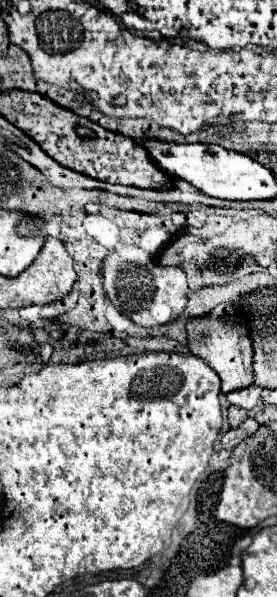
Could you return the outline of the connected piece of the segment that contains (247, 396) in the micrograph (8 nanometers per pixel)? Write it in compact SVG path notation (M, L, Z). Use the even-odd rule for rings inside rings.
M249 385L245 389L237 389L227 393L227 401L235 407L243 407L247 411L253 411L257 407L257 403L261 401L261 387L259 385Z

